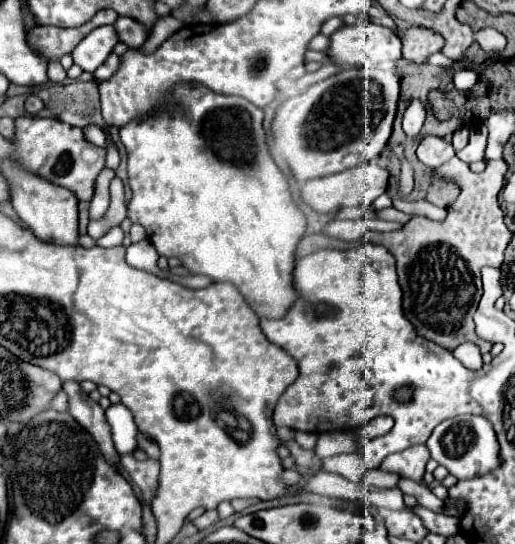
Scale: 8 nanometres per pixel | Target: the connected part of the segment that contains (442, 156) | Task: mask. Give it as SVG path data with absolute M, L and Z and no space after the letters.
M425 137L425 139L421 139L421 143L417 147L417 159L423 165L431 167L431 169L443 165L453 155L455 155L453 145L447 143L447 141L443 141L441 137Z

